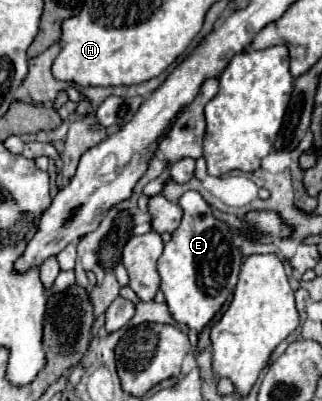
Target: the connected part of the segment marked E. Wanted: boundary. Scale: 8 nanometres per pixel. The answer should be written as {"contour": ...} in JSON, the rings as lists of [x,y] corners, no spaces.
{"contour":[[[186,191],[178,199],[178,205],[184,211],[180,227],[172,233],[172,239],[164,243],[164,253],[158,259],[158,273],[162,279],[160,289],[166,297],[166,303],[174,321],[188,325],[194,331],[202,331],[204,325],[210,323],[214,313],[224,305],[228,295],[234,291],[234,285],[238,281],[238,271],[242,265],[242,255],[234,241],[234,235],[230,233],[230,227],[214,215],[212,207],[204,201],[204,197],[198,191]]]}

